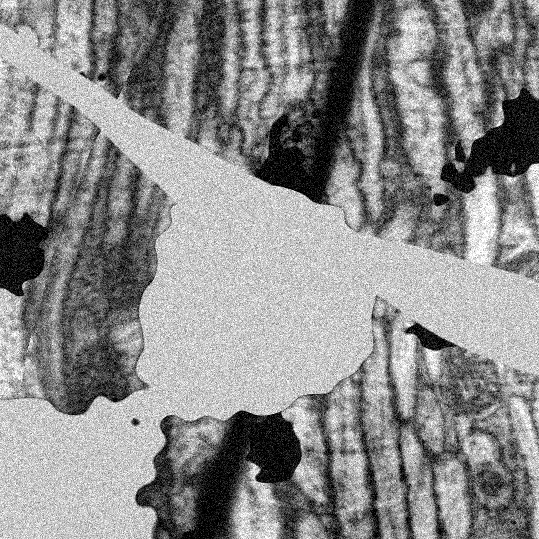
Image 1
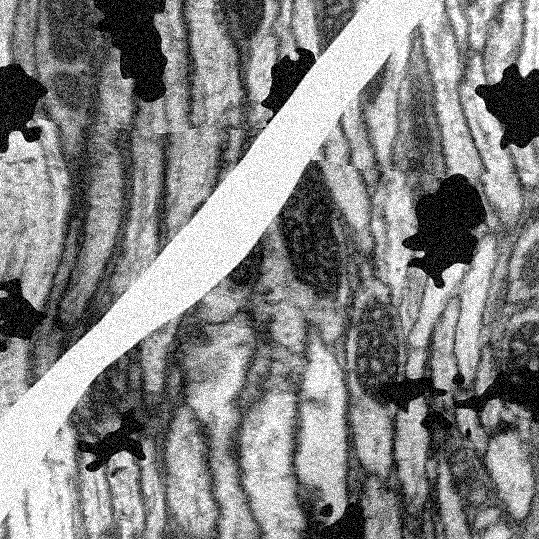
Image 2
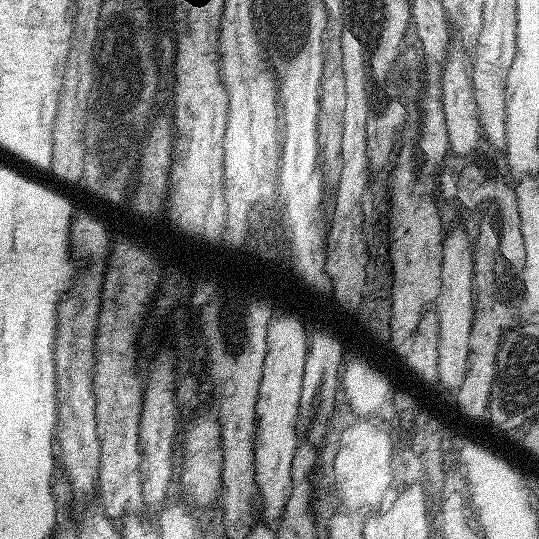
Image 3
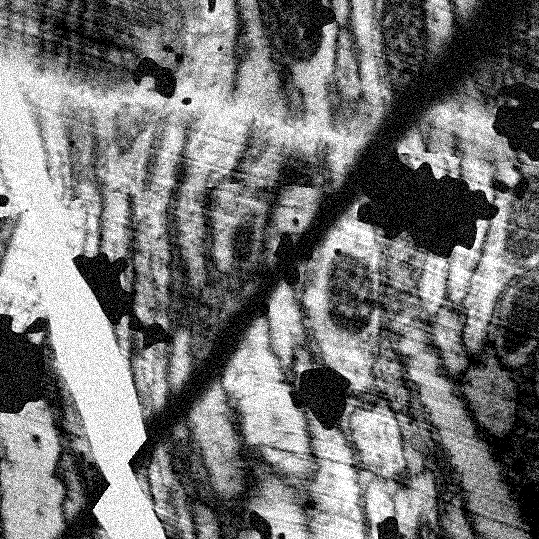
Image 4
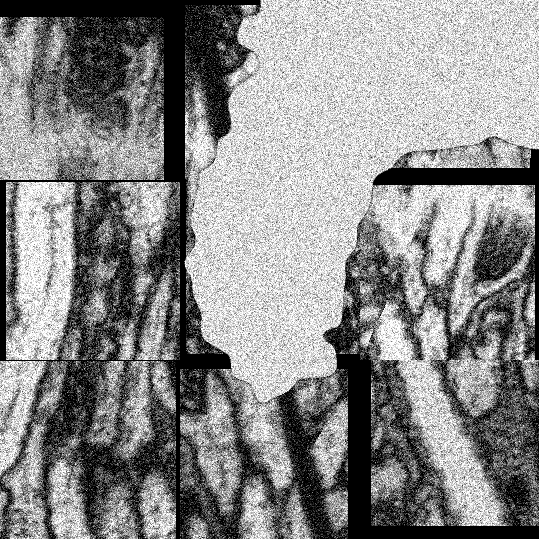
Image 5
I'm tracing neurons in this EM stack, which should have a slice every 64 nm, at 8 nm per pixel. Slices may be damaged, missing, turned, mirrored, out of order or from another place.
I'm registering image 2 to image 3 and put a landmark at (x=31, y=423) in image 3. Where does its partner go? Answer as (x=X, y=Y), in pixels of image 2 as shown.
(x=0, y=408)

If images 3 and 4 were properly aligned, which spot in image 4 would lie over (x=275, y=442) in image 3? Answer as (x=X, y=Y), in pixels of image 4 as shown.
(x=269, y=431)

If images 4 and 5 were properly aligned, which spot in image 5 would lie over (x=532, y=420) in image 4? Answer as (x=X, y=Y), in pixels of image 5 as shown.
(x=516, y=413)

